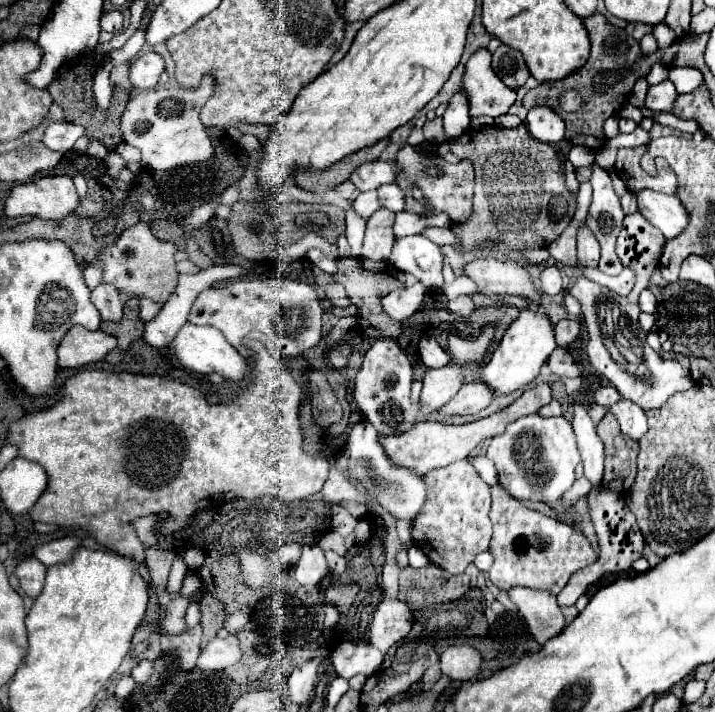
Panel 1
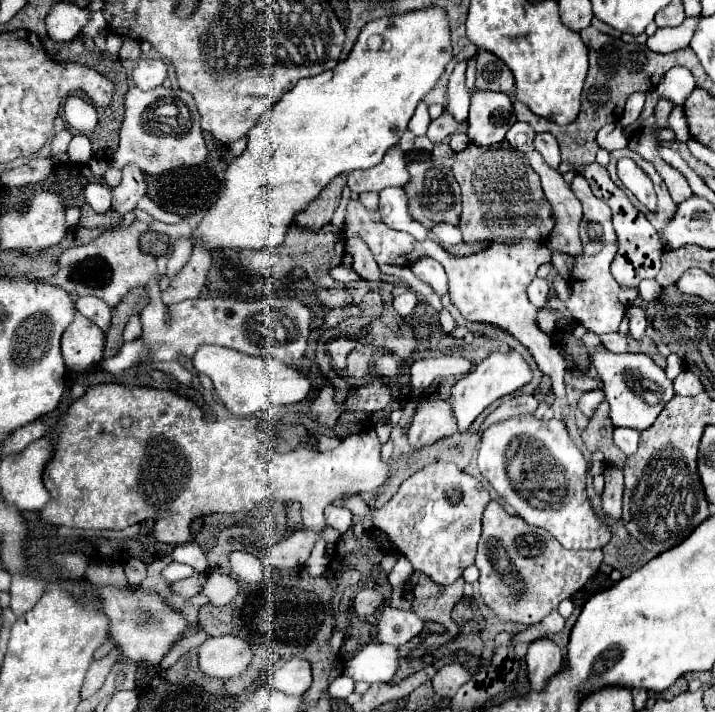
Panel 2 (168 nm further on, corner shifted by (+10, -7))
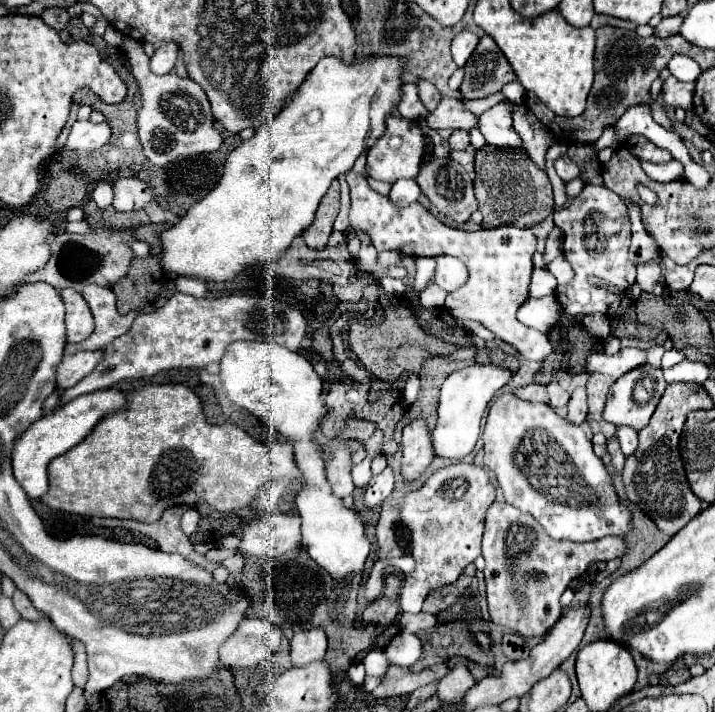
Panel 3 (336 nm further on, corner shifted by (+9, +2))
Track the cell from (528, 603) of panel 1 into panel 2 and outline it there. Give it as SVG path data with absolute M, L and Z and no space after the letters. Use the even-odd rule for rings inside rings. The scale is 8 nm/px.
M550 638L536 640L528 648L526 664L528 664L528 678L532 690L542 692L548 686L548 680L560 672L562 652Z

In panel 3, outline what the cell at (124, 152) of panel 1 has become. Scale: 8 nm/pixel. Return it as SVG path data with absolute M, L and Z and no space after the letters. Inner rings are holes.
M121 177L121 179L117 179L115 185L113 185L113 193L115 193L113 207L117 211L143 209L153 199L153 191L139 177Z

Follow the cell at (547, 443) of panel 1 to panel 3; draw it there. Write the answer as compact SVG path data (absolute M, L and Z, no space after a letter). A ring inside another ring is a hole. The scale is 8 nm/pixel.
M511 393L499 395L489 407L483 443L483 463L489 471L493 471L499 487L503 489L505 501L541 521L543 529L553 539L583 543L629 531L631 509L617 497L603 461L593 453L593 443L579 425L565 421L547 403L527 403Z

